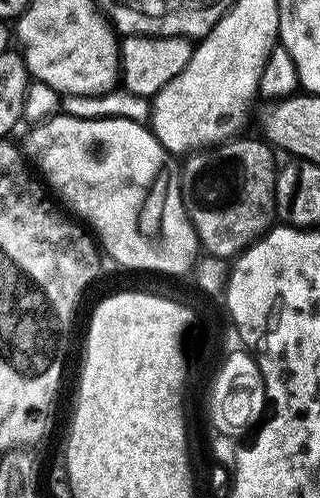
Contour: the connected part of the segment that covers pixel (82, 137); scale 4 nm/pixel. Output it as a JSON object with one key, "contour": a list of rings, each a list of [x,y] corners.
{"contour":[[[57,115],[49,117],[47,121],[39,122],[39,124],[33,129],[36,130],[25,139],[24,145],[22,144],[22,149],[26,154],[27,160],[35,166],[38,173],[38,168],[40,168],[41,174],[39,173],[39,176],[46,182],[47,188],[51,190],[61,202],[64,200],[65,203],[63,202],[63,204],[67,206],[67,208],[71,210],[81,222],[87,223],[90,226],[91,232],[94,234],[95,240],[98,242],[99,248],[103,250],[107,256],[109,253],[118,264],[125,265],[128,269],[153,269],[156,273],[191,274],[193,272],[202,246],[200,238],[196,236],[196,229],[192,226],[192,221],[188,218],[188,212],[184,206],[182,191],[180,190],[180,169],[178,168],[178,165],[175,165],[175,163],[172,162],[175,161],[173,154],[169,153],[168,150],[162,147],[162,143],[156,138],[156,136],[154,136],[151,128],[149,128],[147,124],[138,121],[131,121],[125,117],[96,117],[93,121],[82,121],[79,117]]]}

